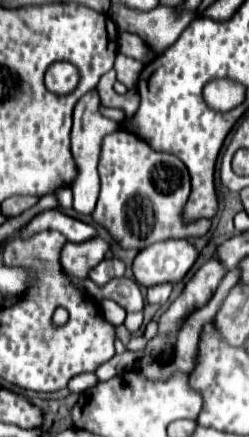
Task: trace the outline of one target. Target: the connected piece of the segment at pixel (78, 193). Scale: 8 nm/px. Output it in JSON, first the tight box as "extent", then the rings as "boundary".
{"extent":[69,91,119,215],"boundary":[[[91,91],[87,95],[83,95],[73,111],[73,131],[71,131],[71,153],[77,165],[77,177],[73,179],[73,183],[69,185],[73,191],[73,209],[83,213],[83,215],[91,215],[97,203],[97,195],[99,195],[99,175],[97,175],[97,161],[99,161],[99,141],[111,133],[119,129],[119,123],[103,117],[99,113],[99,95],[97,91]]]}

